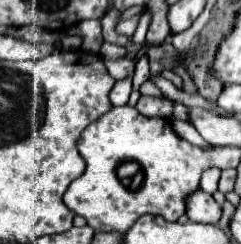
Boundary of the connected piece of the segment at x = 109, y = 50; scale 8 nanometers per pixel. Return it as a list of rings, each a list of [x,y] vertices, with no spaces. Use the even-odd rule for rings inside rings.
[[[104,42],[100,49],[100,54],[112,59],[124,57],[128,51],[125,47],[120,47],[114,44]]]

